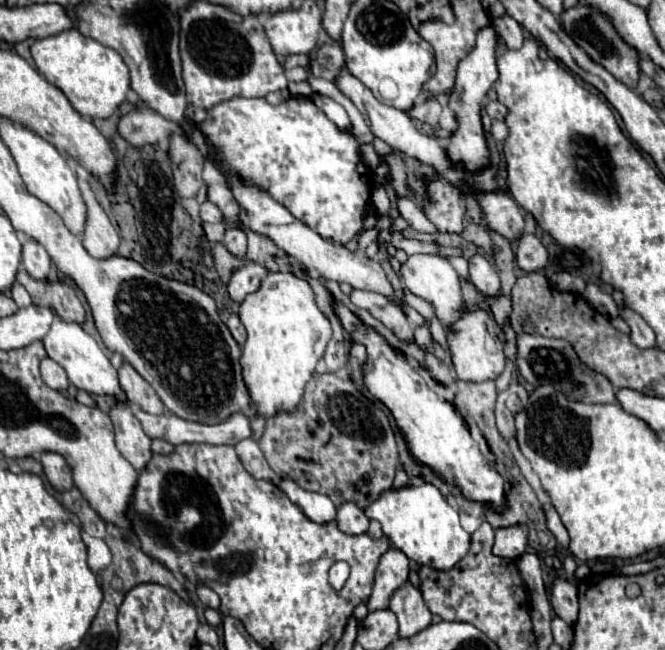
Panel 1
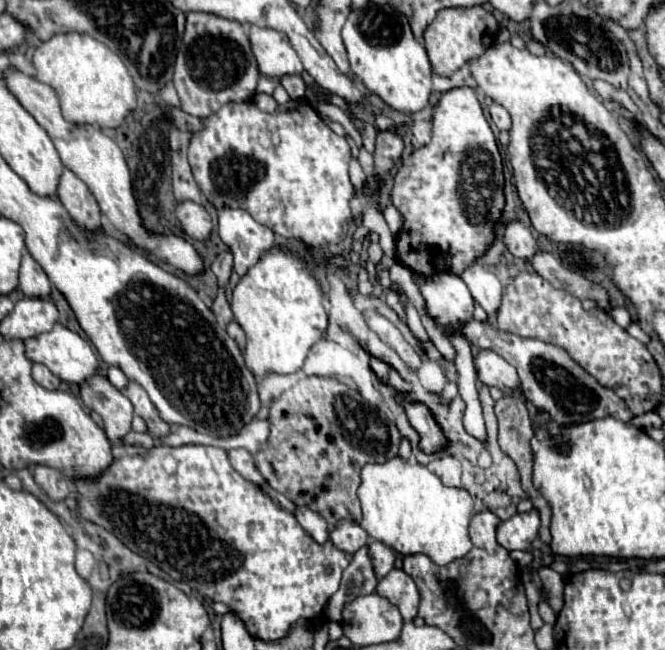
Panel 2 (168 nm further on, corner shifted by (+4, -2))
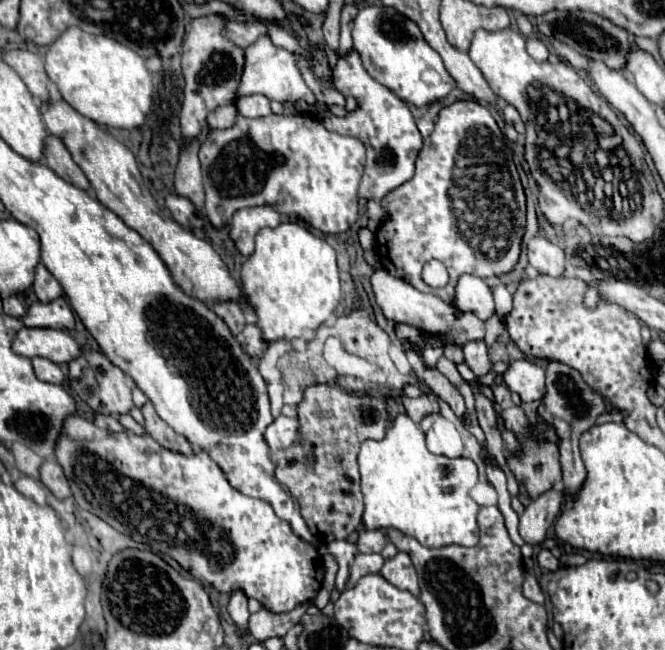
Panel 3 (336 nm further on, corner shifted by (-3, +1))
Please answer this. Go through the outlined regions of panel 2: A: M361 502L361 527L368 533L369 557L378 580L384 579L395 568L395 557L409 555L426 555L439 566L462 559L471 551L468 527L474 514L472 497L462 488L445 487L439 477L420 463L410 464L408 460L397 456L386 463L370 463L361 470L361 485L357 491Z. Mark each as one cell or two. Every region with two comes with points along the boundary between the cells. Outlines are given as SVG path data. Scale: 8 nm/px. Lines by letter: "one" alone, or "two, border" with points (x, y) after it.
A: two, border (370, 540), (375, 539), (384, 542), (396, 554)

